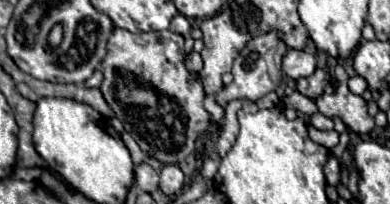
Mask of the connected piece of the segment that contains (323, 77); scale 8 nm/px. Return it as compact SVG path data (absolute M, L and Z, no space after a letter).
M317 68L313 76L297 80L296 89L309 98L317 98L319 94L323 94L323 88L329 82L331 82L331 74L325 68Z

